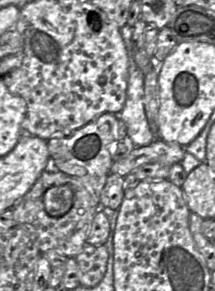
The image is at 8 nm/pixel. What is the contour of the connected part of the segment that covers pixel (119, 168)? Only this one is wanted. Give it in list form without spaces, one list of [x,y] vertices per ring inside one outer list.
[[[156,139],[149,145],[134,147],[125,157],[114,160],[110,172],[124,178],[129,173],[134,174],[135,169],[147,163],[173,165],[181,162],[185,152],[185,147],[178,143]]]

